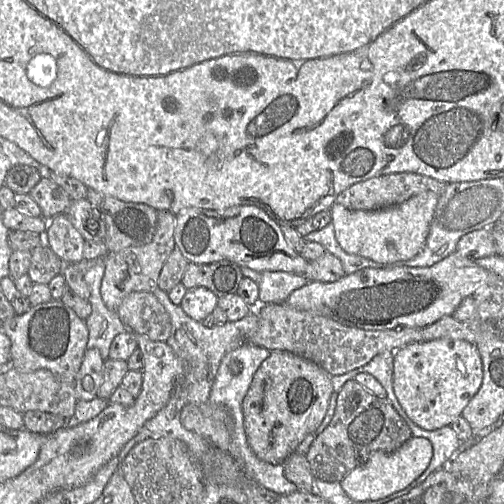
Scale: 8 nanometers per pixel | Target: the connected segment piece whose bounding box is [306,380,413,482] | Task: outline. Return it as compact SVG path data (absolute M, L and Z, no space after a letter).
M355 380L347 381L337 396L334 416L311 443L306 458L317 479L341 482L374 452L392 453L413 437L406 421L387 398L380 398Z

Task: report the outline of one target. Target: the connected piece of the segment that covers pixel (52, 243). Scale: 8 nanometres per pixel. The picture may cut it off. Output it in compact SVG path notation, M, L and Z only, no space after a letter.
M65 213L59 214L48 221L44 233L45 245L65 264L81 262L85 240L75 229Z

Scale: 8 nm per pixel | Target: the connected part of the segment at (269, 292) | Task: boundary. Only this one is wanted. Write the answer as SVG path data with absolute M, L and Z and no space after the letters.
M283 271L261 272L259 304L284 303L290 294L303 287L309 280L301 274Z

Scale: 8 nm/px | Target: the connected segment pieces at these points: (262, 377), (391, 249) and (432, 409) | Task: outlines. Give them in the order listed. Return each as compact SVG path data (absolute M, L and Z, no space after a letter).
M271 351L256 371L242 402L244 429L248 444L256 457L276 465L283 463L299 444L322 423L331 395L332 376L319 365L287 351Z
M422 192L391 207L378 210L350 210L339 203L331 208L335 237L342 249L378 263L395 263L414 257L424 246L439 195Z
M440 338L410 343L394 352L394 394L408 418L424 430L450 426L461 417L482 381L483 362L475 343Z

